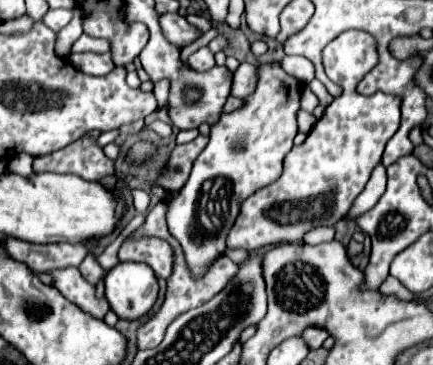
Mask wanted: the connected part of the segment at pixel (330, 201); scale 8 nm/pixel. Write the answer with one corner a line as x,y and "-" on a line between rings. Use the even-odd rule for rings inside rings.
343,82
343,94
325,108
325,114
317,120
307,140
301,146
293,146
291,152
285,156
283,174
273,184
257,190
241,204
241,212
227,236
227,246
259,250
267,244
301,242
303,234
313,226
335,226
349,212
355,198
365,188
373,168
381,162
387,140
397,132
397,128
399,128
399,100
395,96
381,92
375,92
373,96
361,96
357,92
355,82
-
317,198
319,206
317,210
313,210

